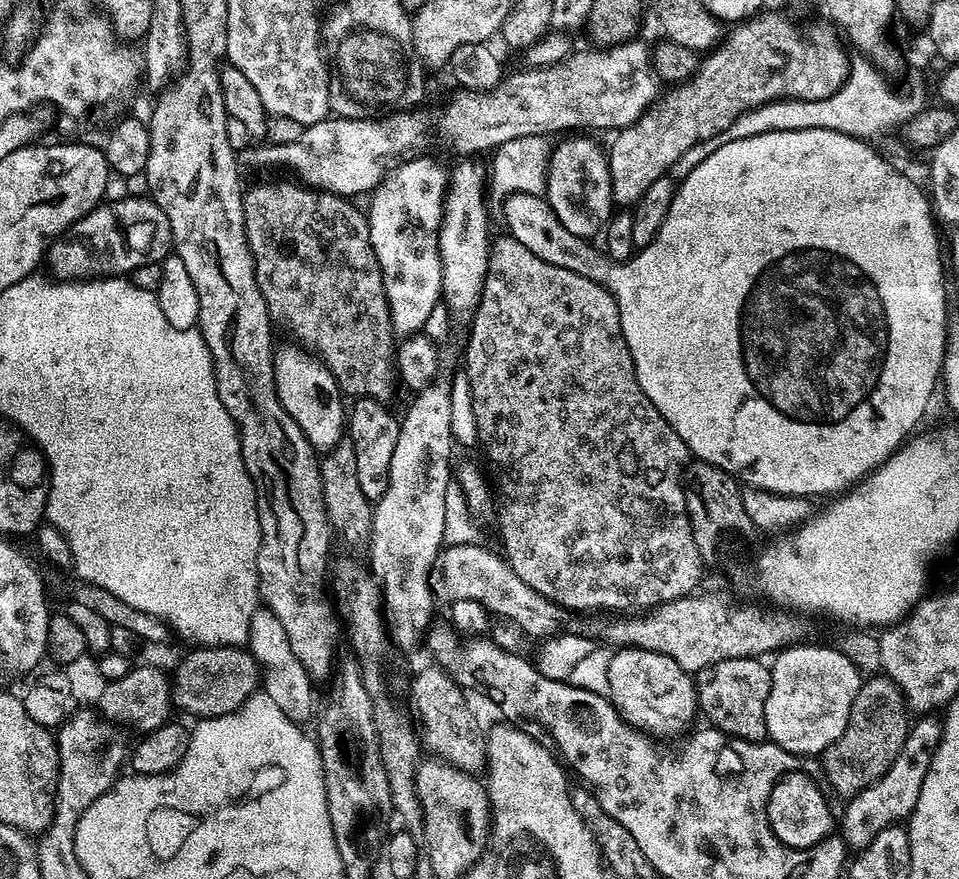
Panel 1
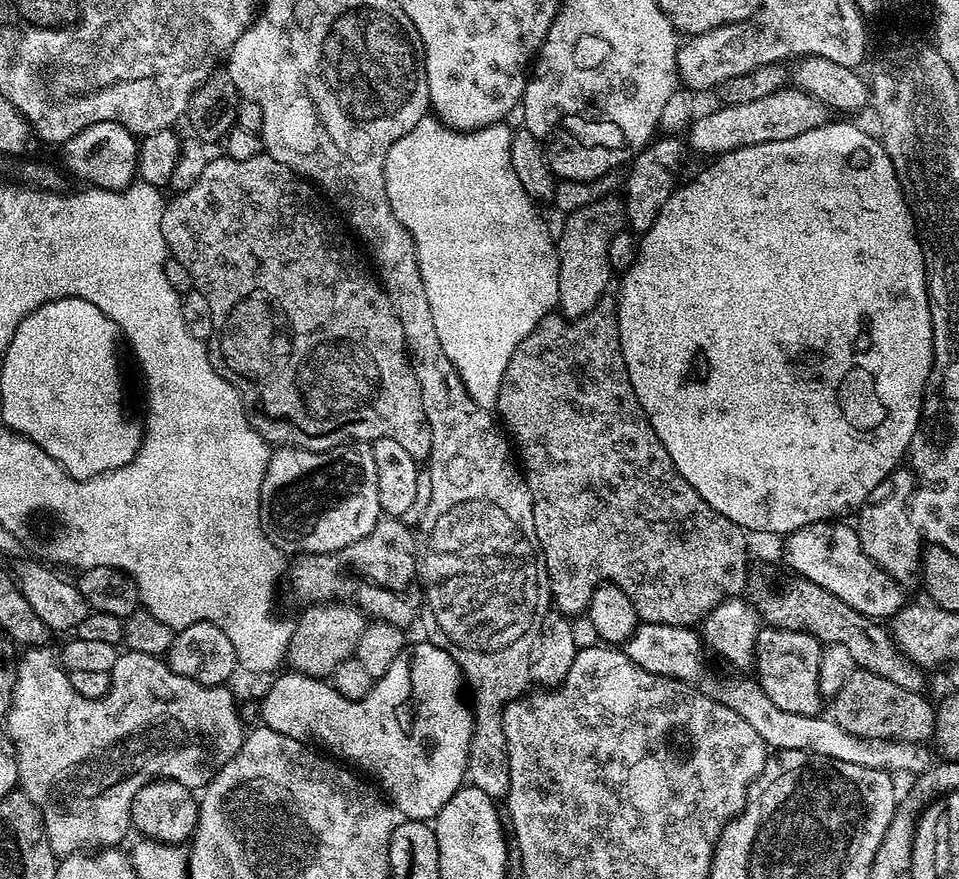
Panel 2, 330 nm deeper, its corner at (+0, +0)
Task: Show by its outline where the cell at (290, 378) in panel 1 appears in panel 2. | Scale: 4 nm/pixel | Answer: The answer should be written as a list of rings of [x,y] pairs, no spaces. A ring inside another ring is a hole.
[[[349,442],[325,452],[311,452],[305,448],[280,446],[269,455],[260,491],[260,521],[268,541],[281,553],[337,552],[350,546],[350,542],[358,542],[358,538],[366,538],[366,534],[370,534],[381,519],[378,474],[374,474],[371,447]]]

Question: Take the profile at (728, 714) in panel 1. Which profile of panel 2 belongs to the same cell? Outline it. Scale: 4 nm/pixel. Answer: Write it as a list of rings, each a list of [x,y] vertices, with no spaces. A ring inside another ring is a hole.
[[[761,627],[759,634],[756,635],[754,676],[770,698],[770,702],[774,702],[774,706],[778,706],[782,710],[790,710],[790,714],[821,715],[821,651],[820,641],[810,634],[798,630]]]

